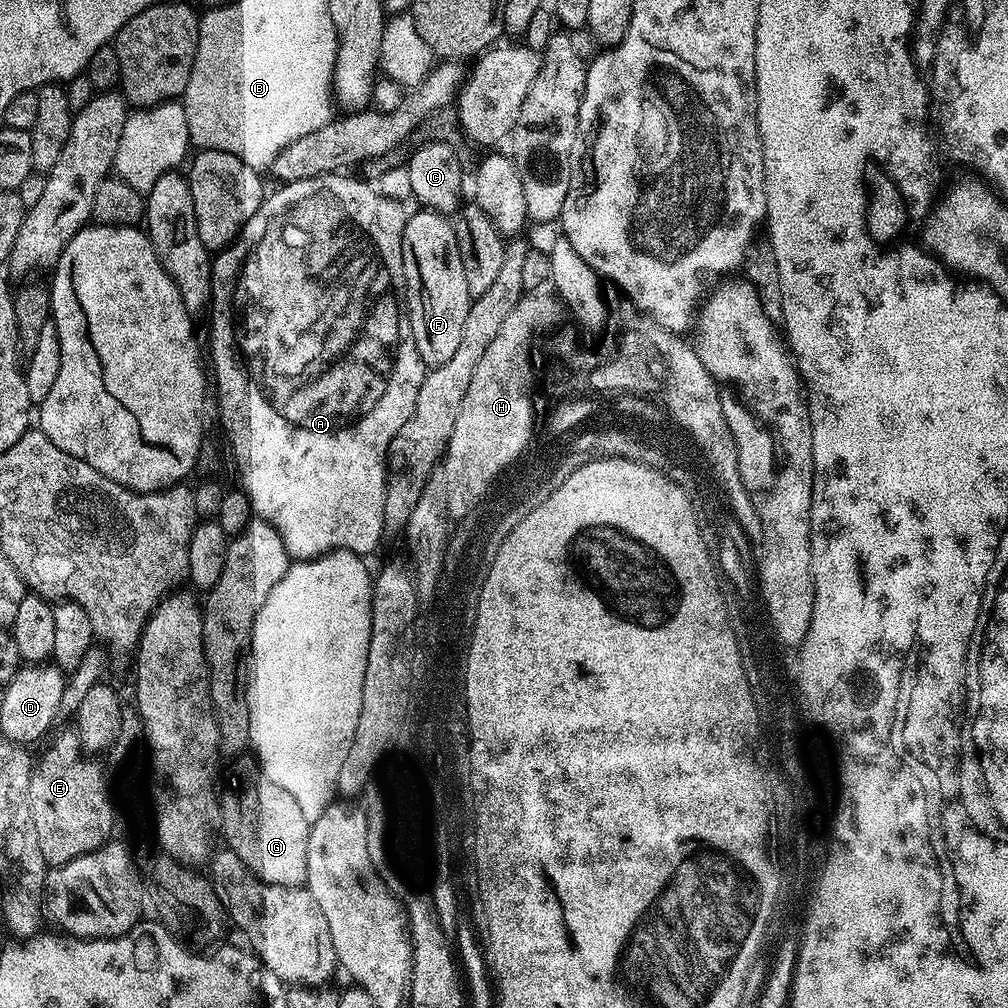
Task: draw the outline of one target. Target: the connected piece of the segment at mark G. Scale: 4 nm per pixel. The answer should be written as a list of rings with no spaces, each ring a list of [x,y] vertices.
[[[263,774],[244,780],[244,793],[220,813],[222,840],[259,880],[287,888],[303,888],[308,883],[308,843],[310,817],[298,806],[294,794],[286,794]]]

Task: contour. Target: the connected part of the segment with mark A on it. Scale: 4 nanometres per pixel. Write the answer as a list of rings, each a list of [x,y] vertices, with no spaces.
[[[329,174],[329,175],[326,175],[326,176],[319,176],[319,177],[318,177],[318,178],[302,178],[302,179],[301,179],[301,180],[299,180],[299,181],[298,181],[298,182],[290,182],[290,183],[289,183],[289,184],[280,184],[280,185],[279,185],[279,187],[277,187],[277,189],[278,189],[278,190],[277,190],[277,192],[272,192],[272,191],[269,191],[269,192],[268,192],[268,193],[267,193],[267,195],[265,195],[265,198],[264,198],[264,200],[263,200],[263,201],[262,201],[262,203],[260,203],[260,205],[259,205],[259,206],[258,206],[258,210],[257,210],[257,211],[256,211],[256,212],[255,212],[255,214],[254,214],[254,215],[253,215],[253,216],[251,216],[251,218],[250,218],[250,219],[248,219],[248,221],[247,221],[247,222],[245,222],[245,224],[244,224],[244,229],[242,229],[242,231],[241,231],[241,232],[239,232],[239,233],[238,233],[238,235],[236,235],[236,239],[235,239],[235,240],[233,240],[233,241],[232,241],[232,243],[231,243],[231,244],[229,244],[229,245],[228,245],[228,247],[226,247],[226,248],[222,248],[222,249],[219,249],[219,251],[217,251],[217,252],[216,252],[216,253],[215,253],[215,256],[214,256],[214,259],[213,259],[213,260],[212,260],[212,298],[211,298],[211,301],[210,301],[210,313],[211,313],[211,312],[212,312],[212,368],[211,368],[211,364],[210,364],[210,372],[211,372],[211,375],[212,375],[212,372],[213,372],[213,374],[214,374],[214,375],[216,375],[216,404],[217,404],[217,406],[218,406],[218,407],[220,407],[220,424],[221,424],[221,426],[222,426],[222,427],[224,427],[224,428],[225,428],[225,430],[226,430],[226,431],[228,431],[228,440],[229,440],[229,442],[230,442],[230,443],[232,443],[232,456],[233,456],[233,458],[234,458],[234,459],[236,459],[236,468],[237,468],[237,470],[238,470],[238,471],[240,471],[240,484],[239,484],[239,487],[240,487],[240,488],[241,488],[241,489],[242,489],[242,490],[243,490],[243,491],[244,491],[244,492],[245,492],[245,493],[246,493],[246,495],[247,495],[247,496],[248,496],[248,497],[249,497],[249,498],[250,498],[250,502],[251,502],[251,503],[252,503],[252,510],[253,510],[253,513],[255,513],[255,515],[256,515],[256,516],[257,516],[257,517],[259,517],[259,519],[261,519],[261,520],[265,520],[265,521],[266,521],[266,523],[267,523],[267,524],[270,524],[270,525],[272,525],[272,526],[274,526],[274,528],[275,528],[275,529],[276,529],[276,530],[278,530],[278,534],[279,534],[279,535],[280,535],[280,537],[281,537],[281,538],[282,538],[282,542],[283,542],[283,543],[284,543],[284,545],[285,545],[285,546],[286,546],[286,550],[287,550],[287,551],[288,551],[288,555],[289,555],[289,557],[291,557],[291,559],[292,559],[292,560],[293,560],[293,561],[298,561],[298,560],[312,560],[312,559],[313,559],[313,558],[314,558],[314,557],[316,557],[316,556],[324,556],[324,555],[326,555],[326,554],[327,554],[327,553],[328,553],[328,552],[335,552],[335,551],[336,551],[336,549],[337,549],[337,548],[341,548],[341,549],[342,549],[342,550],[350,550],[350,551],[351,551],[351,552],[354,552],[354,553],[356,553],[356,555],[357,555],[357,556],[359,556],[359,557],[361,557],[361,558],[364,558],[364,557],[367,557],[367,555],[366,555],[366,554],[367,554],[367,552],[372,552],[372,551],[374,551],[374,550],[375,550],[375,548],[376,548],[376,547],[378,547],[378,546],[379,546],[379,544],[380,544],[380,535],[382,535],[382,534],[384,534],[384,535],[385,535],[385,532],[386,532],[386,529],[385,529],[385,526],[384,526],[384,507],[385,507],[385,506],[386,506],[386,482],[387,482],[387,481],[388,481],[388,474],[387,474],[387,471],[386,471],[386,465],[387,465],[387,462],[388,462],[388,447],[389,447],[389,446],[390,446],[390,442],[394,442],[394,434],[398,434],[398,430],[402,430],[402,426],[406,426],[406,418],[410,418],[410,414],[414,414],[414,402],[418,402],[418,390],[419,390],[419,389],[420,389],[420,387],[421,387],[421,386],[422,386],[422,382],[423,382],[423,381],[424,381],[424,374],[425,374],[425,371],[426,371],[426,366],[425,366],[425,365],[424,365],[424,363],[423,363],[423,362],[422,362],[422,358],[421,358],[421,357],[420,357],[420,355],[419,355],[419,354],[418,354],[418,346],[417,346],[417,345],[416,345],[416,343],[415,343],[415,342],[414,342],[414,330],[413,330],[413,329],[412,329],[412,327],[411,327],[411,326],[410,326],[410,318],[409,318],[409,317],[408,317],[408,310],[407,310],[407,307],[406,307],[406,293],[405,293],[405,290],[404,290],[404,263],[403,263],[403,262],[402,262],[402,234],[403,234],[403,233],[404,233],[404,221],[405,221],[405,219],[406,219],[406,211],[405,211],[405,212],[404,212],[404,208],[403,208],[403,206],[402,206],[402,205],[400,205],[400,204],[399,204],[399,202],[398,202],[398,201],[396,201],[396,200],[391,200],[391,198],[390,198],[390,197],[388,197],[388,196],[379,196],[379,194],[378,194],[378,193],[376,193],[376,192],[375,192],[375,190],[374,190],[374,189],[372,189],[372,188],[375,188],[375,187],[373,187],[373,185],[372,185],[372,184],[371,184],[371,183],[368,183],[368,182],[365,182],[365,181],[364,181],[364,180],[363,180],[363,179],[360,179],[360,178],[357,178],[357,180],[355,180],[355,178],[354,178],[354,177],[352,177],[352,174]]]

